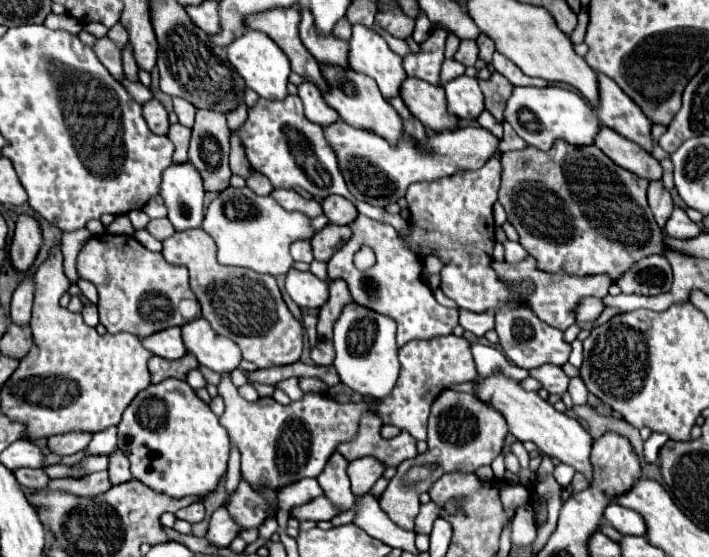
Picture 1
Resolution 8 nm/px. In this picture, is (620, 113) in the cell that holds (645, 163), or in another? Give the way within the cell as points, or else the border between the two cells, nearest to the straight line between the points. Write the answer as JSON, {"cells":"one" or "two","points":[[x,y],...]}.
{"cells":"two","points":[[601,124],[610,127],[610,129],[619,133],[622,137],[639,145],[644,151],[651,153]]}

